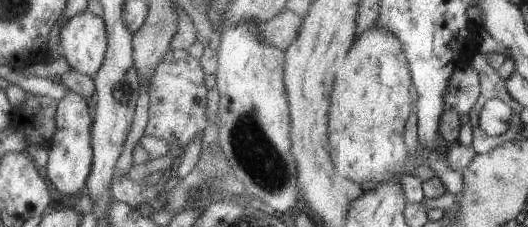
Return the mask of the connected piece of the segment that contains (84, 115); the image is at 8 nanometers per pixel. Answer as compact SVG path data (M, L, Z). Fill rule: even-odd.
M67 90L67 95L53 103L55 127L57 131L47 143L48 157L46 161L46 176L55 189L63 195L81 193L85 186L92 162L90 144L90 127L92 124L92 105L86 98Z

